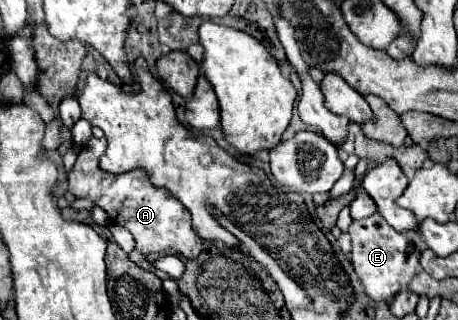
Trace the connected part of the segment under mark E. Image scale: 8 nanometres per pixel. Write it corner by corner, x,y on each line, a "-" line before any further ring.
374,213
372,217
364,221
352,221
350,225
350,237
352,237
352,253
350,261
352,267
364,287
364,293
374,303
390,303
396,293
414,279
420,265
420,253
427,249
427,243
419,231
396,231
392,229
380,213

